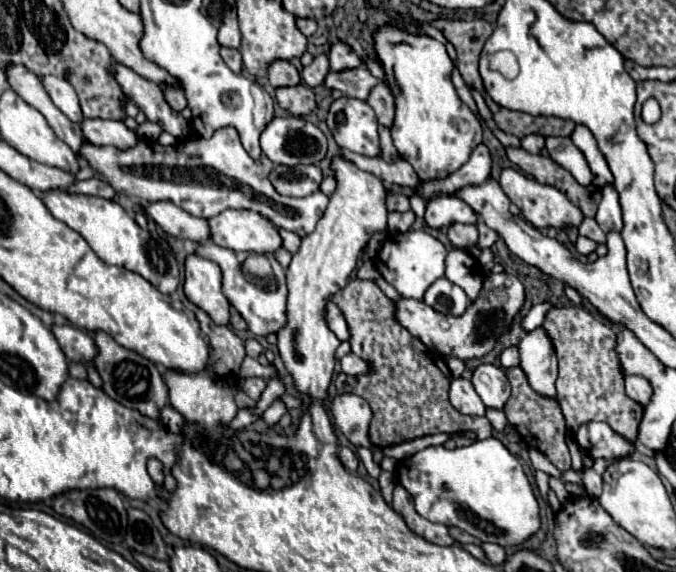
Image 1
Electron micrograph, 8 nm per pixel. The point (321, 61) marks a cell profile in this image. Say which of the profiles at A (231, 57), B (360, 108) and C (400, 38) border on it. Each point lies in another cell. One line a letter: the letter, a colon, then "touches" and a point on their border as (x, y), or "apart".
A: apart
B: apart
C: apart

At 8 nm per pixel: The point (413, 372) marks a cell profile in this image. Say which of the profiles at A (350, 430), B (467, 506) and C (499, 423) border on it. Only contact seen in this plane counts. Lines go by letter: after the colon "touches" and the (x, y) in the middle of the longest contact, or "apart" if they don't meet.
A: touches (370, 409)
B: touches (486, 437)
C: touches (490, 423)

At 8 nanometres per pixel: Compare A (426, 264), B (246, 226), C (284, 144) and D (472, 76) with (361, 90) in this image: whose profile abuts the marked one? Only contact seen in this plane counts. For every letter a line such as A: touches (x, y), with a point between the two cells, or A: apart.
A: apart
B: apart
C: apart
D: apart

